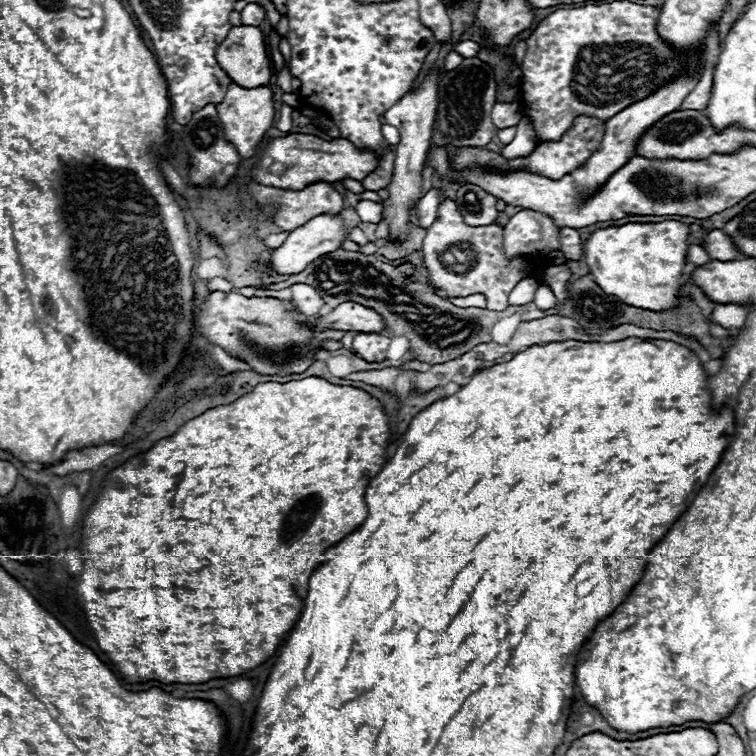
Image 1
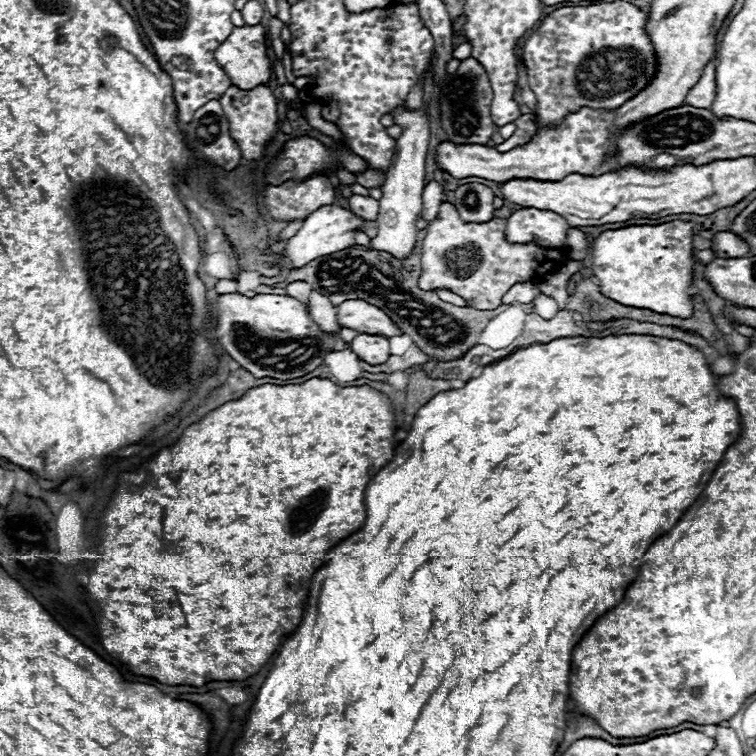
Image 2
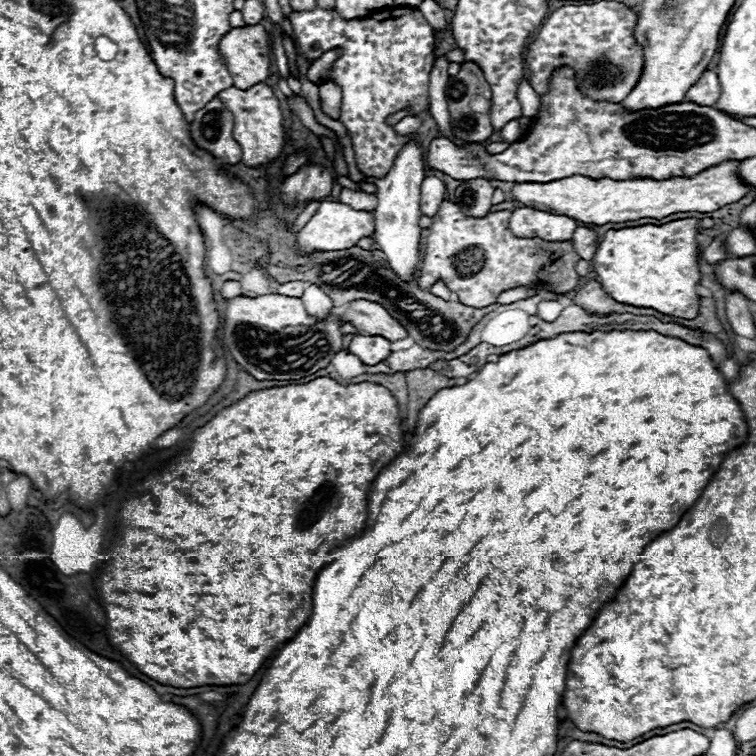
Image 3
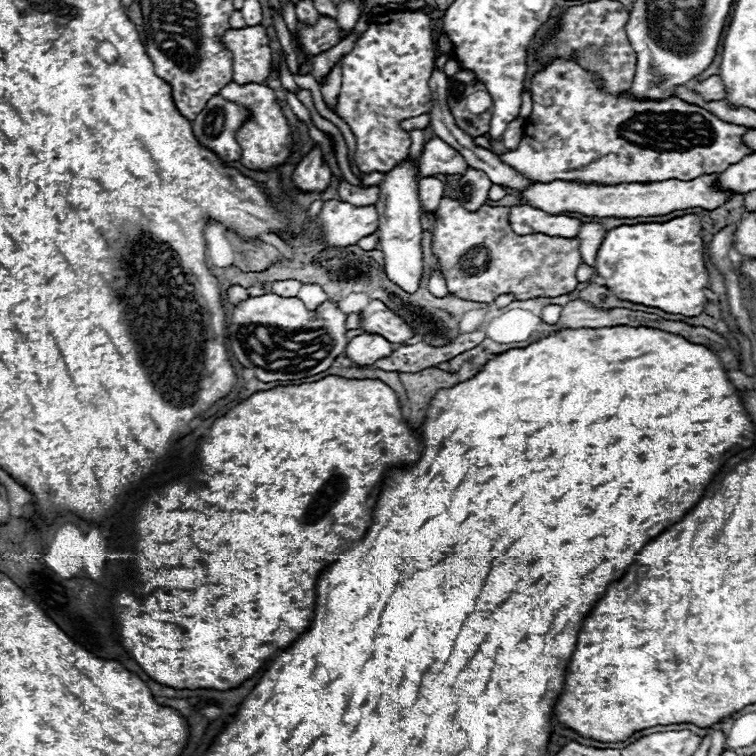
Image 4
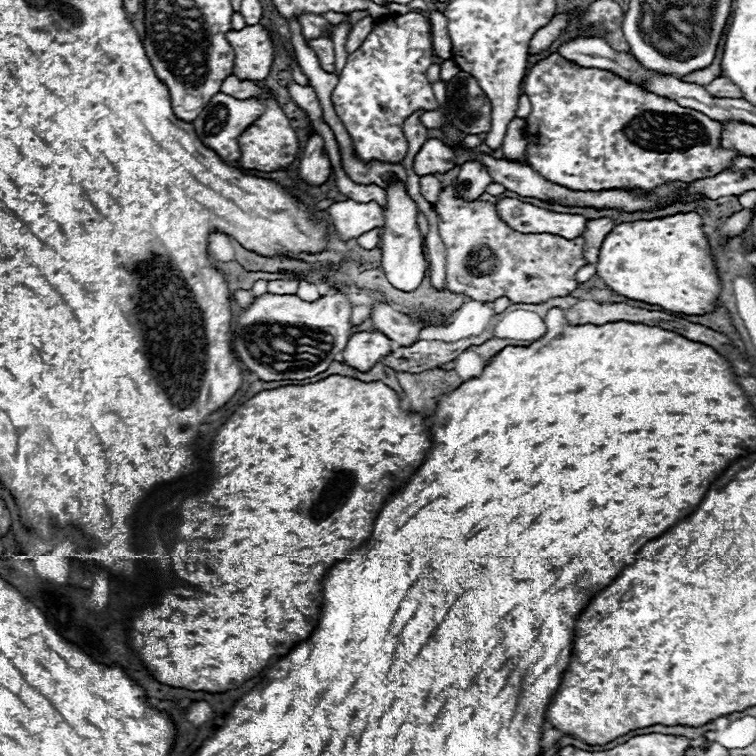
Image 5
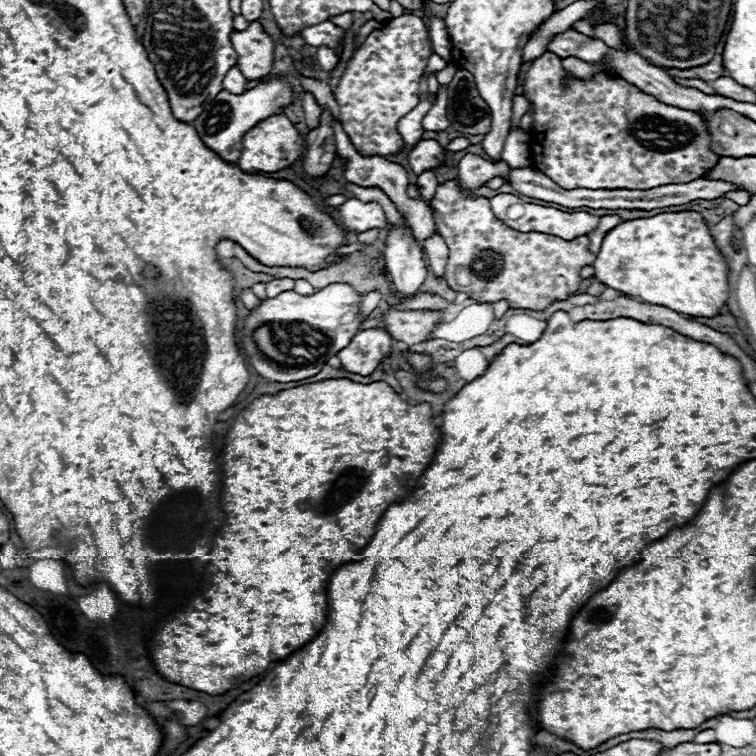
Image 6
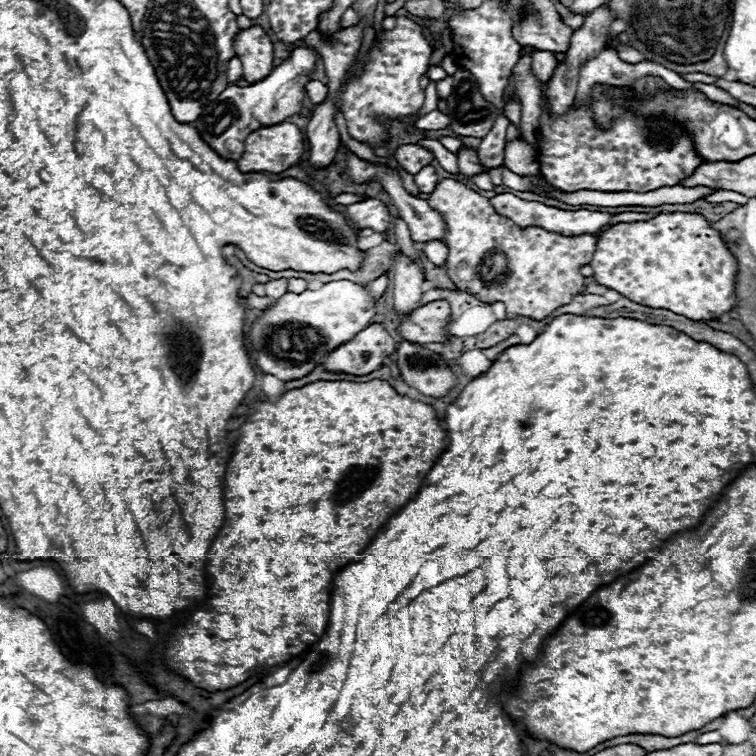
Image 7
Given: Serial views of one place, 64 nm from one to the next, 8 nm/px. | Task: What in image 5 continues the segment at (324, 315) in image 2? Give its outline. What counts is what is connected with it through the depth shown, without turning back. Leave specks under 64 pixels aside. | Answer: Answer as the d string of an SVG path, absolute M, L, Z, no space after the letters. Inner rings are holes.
M302 280L300 282L300 286L298 286L298 292L296 292L302 300L306 300L306 302L314 302L314 300L318 300L318 298L322 298L322 294L320 294L320 290L318 290L318 286L316 284L310 284L310 282L306 282L306 280Z

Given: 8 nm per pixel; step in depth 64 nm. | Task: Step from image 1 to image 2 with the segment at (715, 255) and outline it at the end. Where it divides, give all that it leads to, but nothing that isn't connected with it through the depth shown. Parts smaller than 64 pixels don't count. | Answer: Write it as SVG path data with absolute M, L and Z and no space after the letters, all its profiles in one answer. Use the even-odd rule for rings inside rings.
M732 232L714 234L712 250L714 250L716 258L740 258L740 256L748 254L746 242L738 240L738 236L734 236Z

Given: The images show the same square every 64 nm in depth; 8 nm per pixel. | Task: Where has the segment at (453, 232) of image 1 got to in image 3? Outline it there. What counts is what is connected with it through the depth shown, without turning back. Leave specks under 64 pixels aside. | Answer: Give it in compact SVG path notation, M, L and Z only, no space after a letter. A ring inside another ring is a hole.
M444 200L432 218L422 270L416 278L418 286L430 290L434 282L442 280L462 304L472 308L486 308L496 304L498 296L510 288L526 286L544 290L552 284L552 294L566 294L576 288L578 274L574 264L578 254L572 242L550 244L538 238L516 238L508 230L508 210L490 212L484 218L462 216L458 204Z

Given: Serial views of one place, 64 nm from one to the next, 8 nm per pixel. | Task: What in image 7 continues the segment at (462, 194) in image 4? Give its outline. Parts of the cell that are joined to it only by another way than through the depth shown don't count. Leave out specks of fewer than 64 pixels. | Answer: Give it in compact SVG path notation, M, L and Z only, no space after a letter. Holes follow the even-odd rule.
M464 146L462 150L456 152L456 156L458 156L458 170L460 170L460 174L466 176L466 178L472 178L474 174L490 172L490 170L486 170L486 168L480 164L480 158L478 158L478 154L476 154L472 148L466 148L466 146ZM504 164L500 166L500 170L502 170L502 180L504 180L506 186L510 186L514 190L522 190L522 192L526 192L530 188L530 180L522 180L518 174L510 172Z

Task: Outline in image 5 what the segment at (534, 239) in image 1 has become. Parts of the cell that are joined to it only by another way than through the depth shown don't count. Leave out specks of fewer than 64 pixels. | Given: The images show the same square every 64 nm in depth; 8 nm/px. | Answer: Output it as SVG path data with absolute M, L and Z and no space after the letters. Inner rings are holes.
M500 198L496 204L498 214L510 228L522 234L554 234L562 238L576 238L584 232L586 218L578 214L558 214L534 204L526 204L514 198Z

